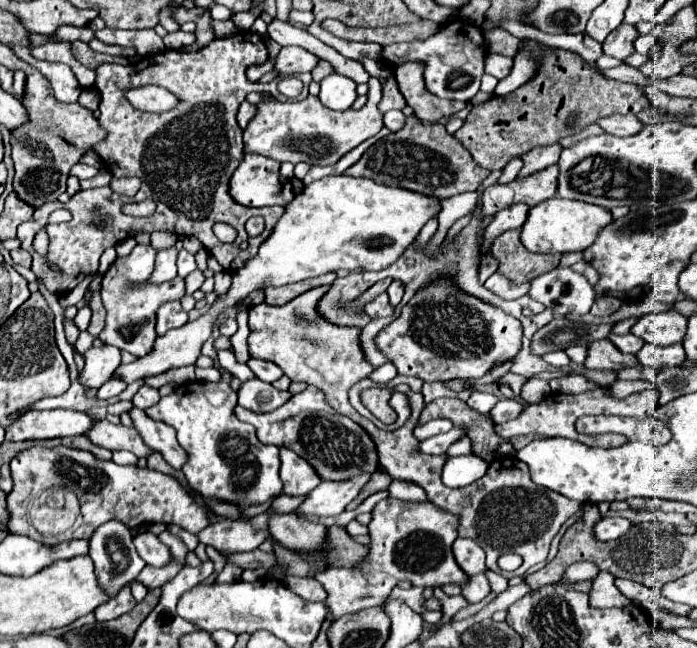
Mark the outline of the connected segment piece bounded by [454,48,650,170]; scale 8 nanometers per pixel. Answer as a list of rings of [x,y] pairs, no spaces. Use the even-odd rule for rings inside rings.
[[[546,48],[544,58],[540,60],[540,70],[530,82],[520,86],[510,96],[504,96],[504,98],[494,96],[494,98],[478,104],[478,106],[472,106],[464,126],[454,136],[464,144],[466,150],[470,150],[472,158],[482,168],[502,170],[510,158],[522,156],[524,152],[528,152],[536,146],[548,146],[548,144],[558,142],[564,136],[576,134],[584,126],[594,124],[598,118],[606,118],[606,116],[612,116],[612,114],[638,114],[646,106],[650,106],[650,104],[636,84],[616,82],[616,80],[608,80],[608,78],[600,76],[596,70],[584,66],[580,56],[574,54],[574,52],[558,50],[558,48],[556,50]]]

